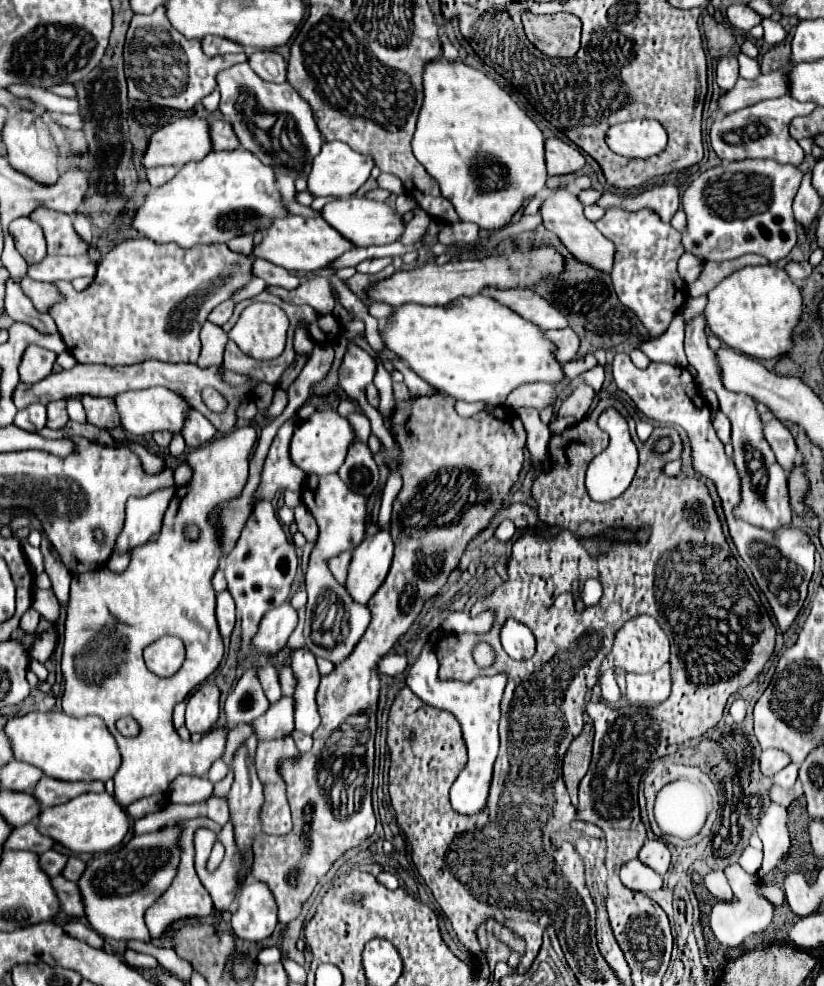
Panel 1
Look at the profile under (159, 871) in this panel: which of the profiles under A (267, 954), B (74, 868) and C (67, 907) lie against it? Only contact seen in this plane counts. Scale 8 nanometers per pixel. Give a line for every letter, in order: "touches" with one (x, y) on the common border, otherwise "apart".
A: apart
B: touches (83, 872)
C: touches (82, 900)

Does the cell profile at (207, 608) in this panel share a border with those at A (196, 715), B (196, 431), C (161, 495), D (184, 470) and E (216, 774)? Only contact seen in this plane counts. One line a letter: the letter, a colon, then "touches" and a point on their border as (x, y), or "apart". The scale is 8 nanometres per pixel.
A: touches (193, 690)
B: touches (202, 445)
C: touches (162, 518)
D: touches (192, 471)
E: touches (211, 764)

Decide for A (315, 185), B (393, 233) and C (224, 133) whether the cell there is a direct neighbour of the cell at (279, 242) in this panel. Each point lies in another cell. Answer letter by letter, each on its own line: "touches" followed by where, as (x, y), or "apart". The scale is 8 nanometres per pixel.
A: apart
B: touches (338, 230)
C: apart

